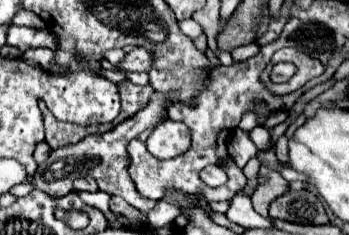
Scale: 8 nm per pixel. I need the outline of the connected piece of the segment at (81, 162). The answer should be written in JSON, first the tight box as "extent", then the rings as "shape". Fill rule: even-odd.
{"extent":[34,93,172,213],"shape":[[[152,93],[148,105],[144,109],[140,109],[136,115],[132,115],[128,121],[122,121],[118,123],[116,127],[112,127],[112,131],[106,131],[106,133],[98,133],[98,135],[88,135],[84,139],[80,139],[78,143],[74,145],[66,145],[66,147],[58,147],[50,153],[48,161],[38,165],[38,171],[34,175],[34,185],[38,189],[42,189],[44,193],[52,195],[54,198],[67,195],[73,190],[73,179],[76,177],[84,177],[84,175],[92,175],[100,187],[100,191],[108,191],[112,195],[118,195],[122,199],[126,199],[132,207],[136,207],[138,211],[142,213],[148,213],[156,207],[156,201],[152,199],[142,199],[136,189],[134,189],[134,183],[128,175],[128,165],[126,165],[126,145],[136,137],[140,135],[142,131],[146,131],[148,127],[154,127],[158,123],[160,117],[164,117],[166,113],[166,107],[172,103],[170,97],[160,97],[160,93]],[[54,163],[64,163],[62,165],[62,171],[58,175],[52,175],[56,171],[56,167],[52,167]]]}

